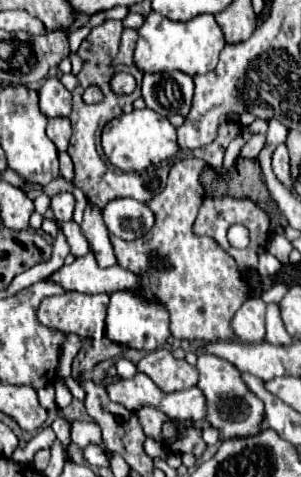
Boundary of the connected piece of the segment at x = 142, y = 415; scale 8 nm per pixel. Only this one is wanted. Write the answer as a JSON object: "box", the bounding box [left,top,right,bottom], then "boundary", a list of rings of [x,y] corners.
{"box":[136,407,168,441],"boundary":[[[142,407],[140,411],[136,411],[140,425],[144,429],[144,433],[156,441],[160,441],[160,429],[162,429],[162,421],[166,421],[168,417],[152,407]]]}

